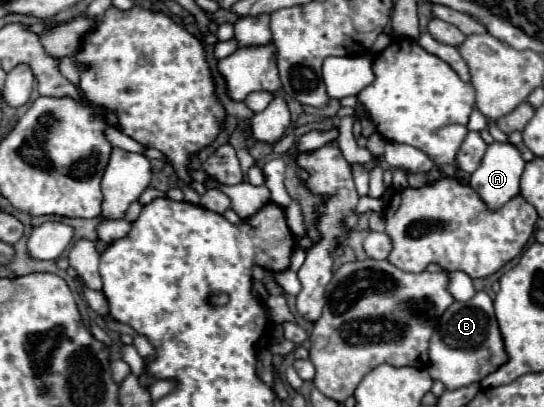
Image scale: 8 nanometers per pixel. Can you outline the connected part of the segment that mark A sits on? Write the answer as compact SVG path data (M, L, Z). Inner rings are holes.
M493 142L487 146L479 168L471 174L469 184L479 192L481 200L497 210L519 194L525 160L513 144Z

